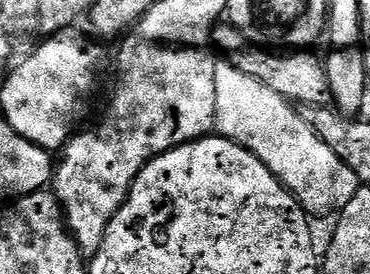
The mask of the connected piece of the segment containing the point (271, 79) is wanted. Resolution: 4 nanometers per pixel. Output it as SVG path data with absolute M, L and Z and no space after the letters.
M227 22L217 23L214 29L214 44L219 55L230 61L250 78L258 78L262 86L270 86L279 96L295 105L325 104L330 100L330 82L326 78L323 59L308 50L273 50L267 46L254 44Z

